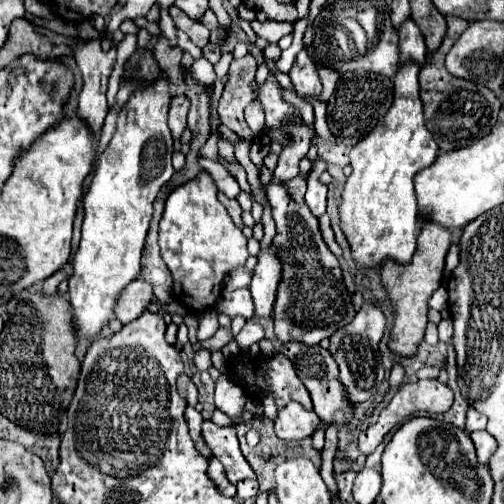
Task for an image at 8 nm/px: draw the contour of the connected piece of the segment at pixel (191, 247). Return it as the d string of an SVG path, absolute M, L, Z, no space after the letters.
M206 171L170 193L160 219L158 243L160 255L174 279L172 295L190 311L204 311L212 307L220 299L228 271L248 259L248 239L234 225L226 207L218 201L216 185Z

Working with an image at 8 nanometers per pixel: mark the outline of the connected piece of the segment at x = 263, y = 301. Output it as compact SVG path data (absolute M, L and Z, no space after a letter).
M272 249L260 251L258 263L252 271L252 283L250 283L250 293L254 299L254 315L256 317L270 317L272 315L272 305L276 299L276 289L280 283L280 271L282 265Z

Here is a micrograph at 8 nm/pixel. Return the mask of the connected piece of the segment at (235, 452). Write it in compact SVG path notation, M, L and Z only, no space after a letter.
M204 421L202 425L202 437L212 449L214 457L224 465L226 477L230 483L238 483L242 479L256 479L256 473L244 459L238 439L236 439L236 427L218 427L212 421Z

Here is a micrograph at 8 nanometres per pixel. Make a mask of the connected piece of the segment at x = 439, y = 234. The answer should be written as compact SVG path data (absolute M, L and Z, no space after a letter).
M424 221L412 261L398 263L394 259L388 259L382 265L382 283L388 289L388 295L392 299L392 309L394 309L390 349L398 355L414 355L420 339L424 337L424 329L428 323L428 309L430 309L428 299L440 287L442 273L444 273L444 257L448 253L450 239L452 239L450 229L444 229L444 225L436 225L436 221Z

